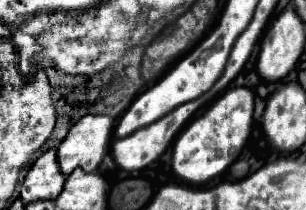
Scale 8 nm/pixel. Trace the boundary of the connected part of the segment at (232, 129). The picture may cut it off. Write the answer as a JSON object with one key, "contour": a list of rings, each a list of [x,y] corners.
{"contour":[[[246,87],[228,89],[208,111],[190,119],[184,129],[178,133],[172,145],[171,167],[174,174],[192,185],[202,185],[216,175],[220,175],[226,167],[230,167],[238,153],[242,151],[254,113],[254,95]]]}

